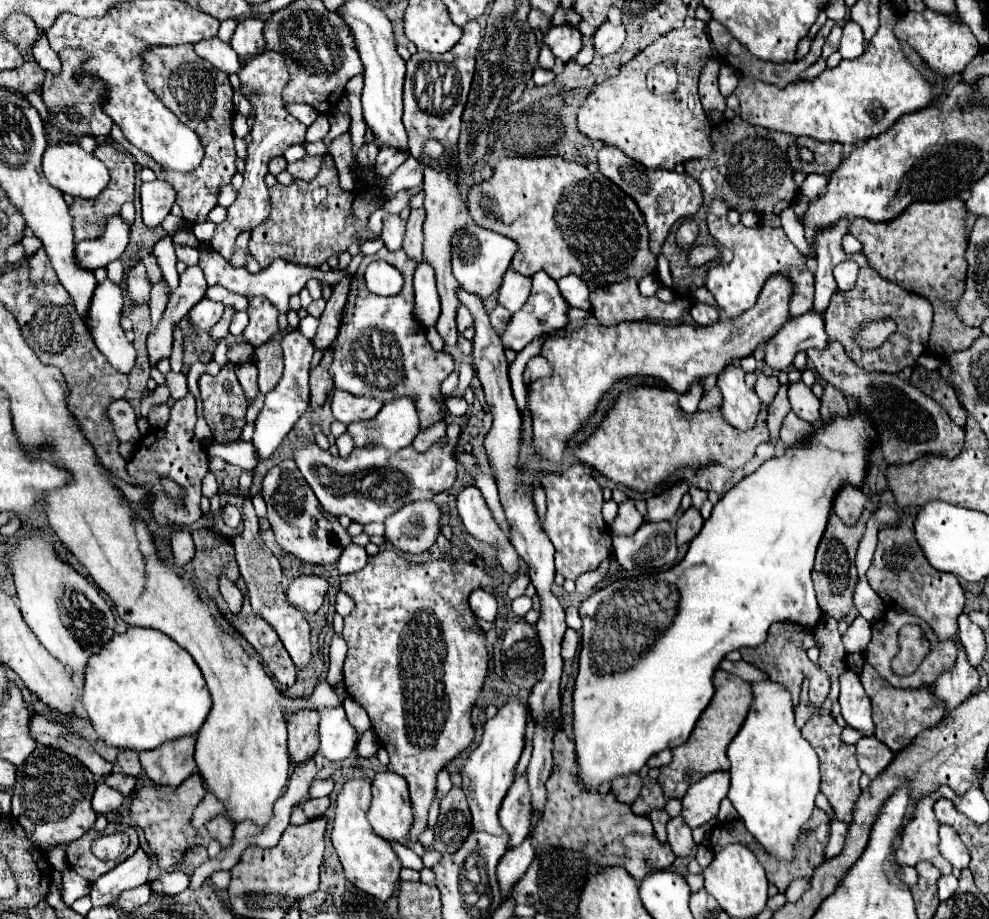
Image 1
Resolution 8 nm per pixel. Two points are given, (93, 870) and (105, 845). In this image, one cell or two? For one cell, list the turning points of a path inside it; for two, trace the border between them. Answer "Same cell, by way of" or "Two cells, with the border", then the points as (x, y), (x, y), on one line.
Two cells, with the border (98, 836), (92, 842), (92, 854), (94, 854), (94, 856), (96, 856), (96, 858), (99, 858), (100, 860), (107, 861)

